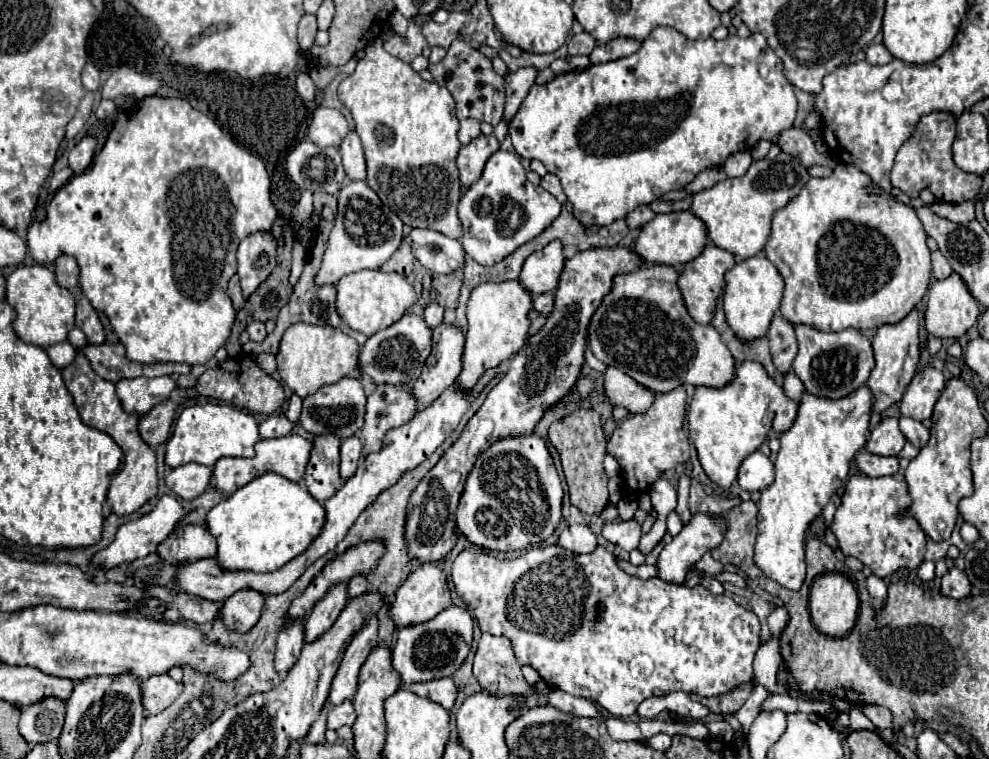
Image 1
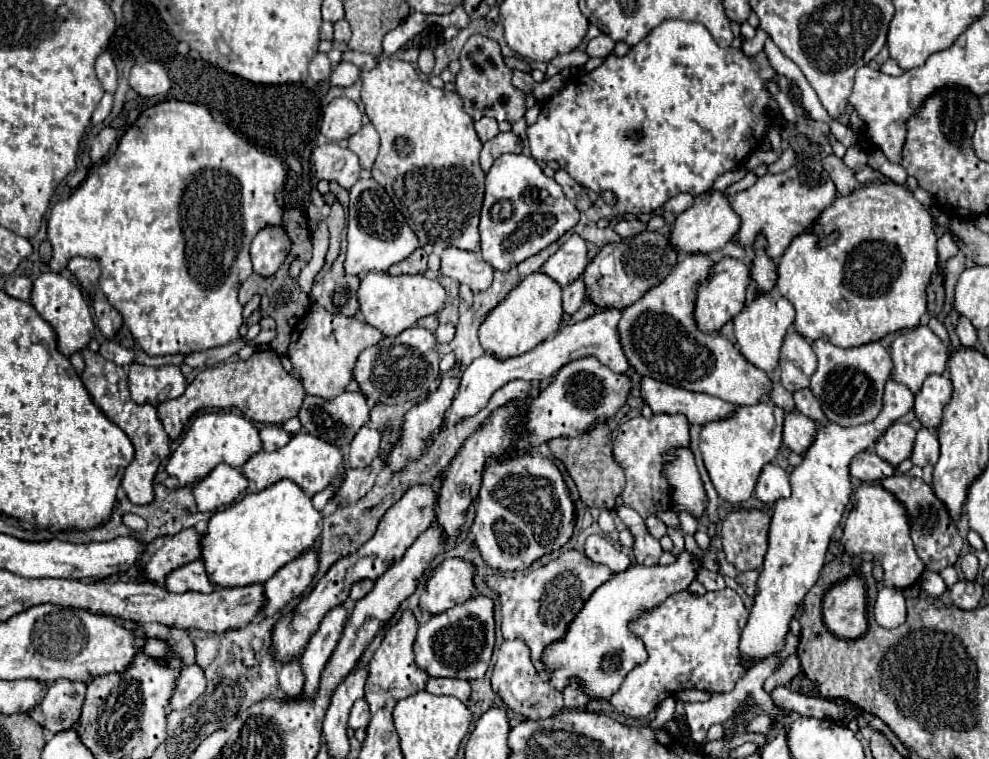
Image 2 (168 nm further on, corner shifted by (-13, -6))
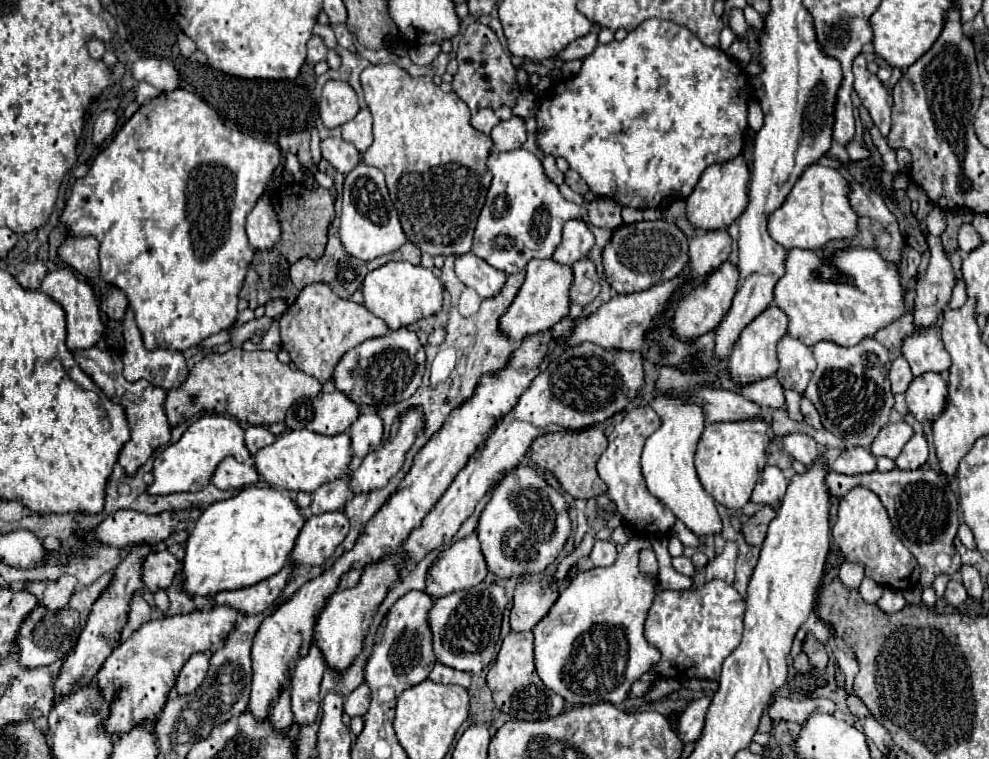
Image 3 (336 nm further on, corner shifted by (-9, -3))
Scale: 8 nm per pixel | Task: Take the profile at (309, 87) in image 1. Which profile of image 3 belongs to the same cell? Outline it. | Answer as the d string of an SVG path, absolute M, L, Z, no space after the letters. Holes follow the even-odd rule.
M311 36L309 44L307 44L307 62L309 64L317 64L321 60L327 58L327 46L323 44L323 40L319 36Z

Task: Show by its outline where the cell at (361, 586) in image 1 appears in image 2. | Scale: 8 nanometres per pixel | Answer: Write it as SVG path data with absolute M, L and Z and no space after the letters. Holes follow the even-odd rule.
M363 579L363 581L359 581L359 583L355 583L353 587L351 587L351 599L353 601L359 601L359 599L363 599L369 591L373 589L373 581L371 579Z

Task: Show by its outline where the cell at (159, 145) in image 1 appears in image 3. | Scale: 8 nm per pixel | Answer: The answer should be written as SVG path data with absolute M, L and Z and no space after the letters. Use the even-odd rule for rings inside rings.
M171 90L163 92L151 102L143 104L133 118L115 134L113 142L101 150L87 176L79 178L71 190L71 196L65 204L65 210L59 218L59 224L63 224L69 232L69 238L85 238L85 236L95 236L101 244L99 248L99 258L101 258L101 278L107 284L113 284L121 292L125 292L129 300L129 308L135 312L135 322L143 334L143 344L147 350L157 350L157 348L167 348L167 350L187 350L191 346L197 346L201 340L227 330L235 324L237 318L237 300L239 300L239 290L243 286L245 274L249 270L249 264L253 260L253 248L247 242L245 236L245 220L247 214L253 210L257 200L263 196L265 186L275 172L275 168L283 162L283 154L277 144L271 142L261 142L255 140L249 134L243 134L240 130L227 128L225 121L217 116L217 112L207 106L201 98L187 90Z

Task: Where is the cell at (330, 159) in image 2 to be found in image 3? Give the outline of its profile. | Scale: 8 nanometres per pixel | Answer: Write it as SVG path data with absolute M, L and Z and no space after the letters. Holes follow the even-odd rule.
M343 138L321 140L321 154L341 174L349 174L361 162L357 148Z

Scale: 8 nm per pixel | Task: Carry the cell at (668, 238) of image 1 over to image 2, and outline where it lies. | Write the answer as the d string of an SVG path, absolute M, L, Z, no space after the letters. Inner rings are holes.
M705 191L695 197L695 205L691 209L677 215L671 229L671 243L679 249L679 253L715 253L735 237L739 227L741 219L723 191Z

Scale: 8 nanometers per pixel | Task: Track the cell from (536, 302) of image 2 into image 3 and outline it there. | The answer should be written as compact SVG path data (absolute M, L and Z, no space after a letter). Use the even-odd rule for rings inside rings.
M531 260L527 264L527 276L525 276L523 286L519 288L507 312L499 318L501 334L511 340L523 340L527 336L551 330L569 312L571 280L573 280L573 272L569 266L561 266L553 260Z

